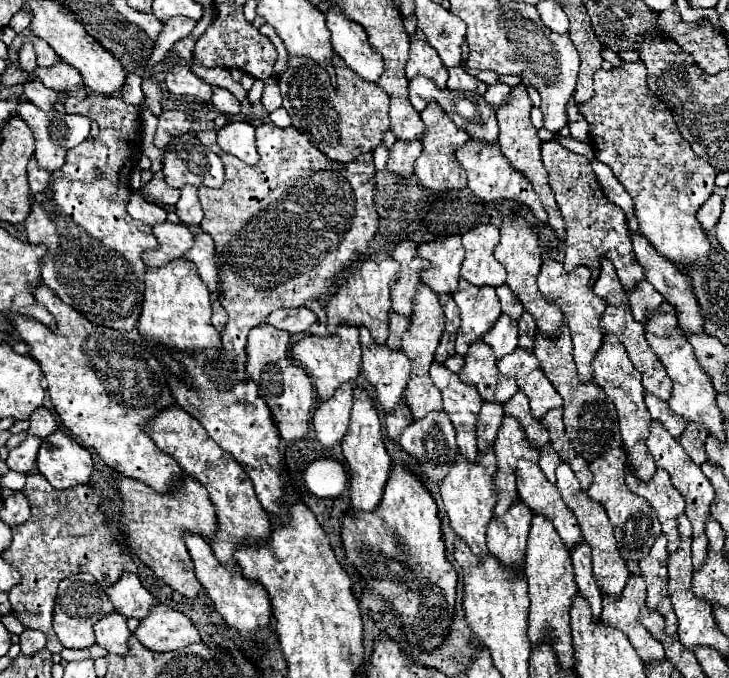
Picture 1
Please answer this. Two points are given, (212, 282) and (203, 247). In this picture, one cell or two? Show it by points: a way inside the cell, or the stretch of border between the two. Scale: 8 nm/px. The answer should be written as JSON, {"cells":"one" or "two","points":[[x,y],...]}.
{"cells":"one","points":[[208,263]]}

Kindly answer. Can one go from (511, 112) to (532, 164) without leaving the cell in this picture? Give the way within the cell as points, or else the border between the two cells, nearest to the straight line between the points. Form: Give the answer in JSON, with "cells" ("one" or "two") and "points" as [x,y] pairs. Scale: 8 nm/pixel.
{"cells":"one","points":[[517,136]]}

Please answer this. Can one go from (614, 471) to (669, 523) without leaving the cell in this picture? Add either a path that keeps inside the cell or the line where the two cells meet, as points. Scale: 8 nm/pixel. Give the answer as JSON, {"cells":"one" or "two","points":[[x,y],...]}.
{"cells":"two","points":[[628,487],[634,493],[636,493],[636,495],[639,495],[641,498],[646,499],[646,501],[656,510],[663,532]]}

